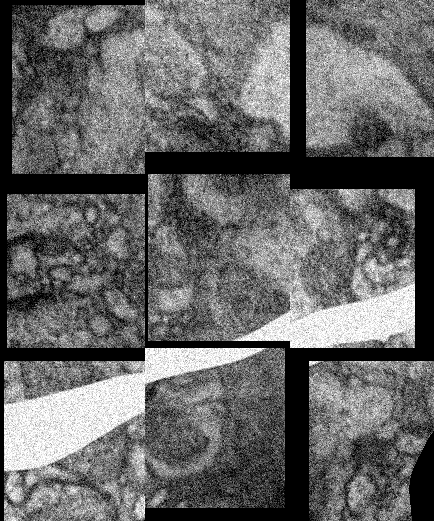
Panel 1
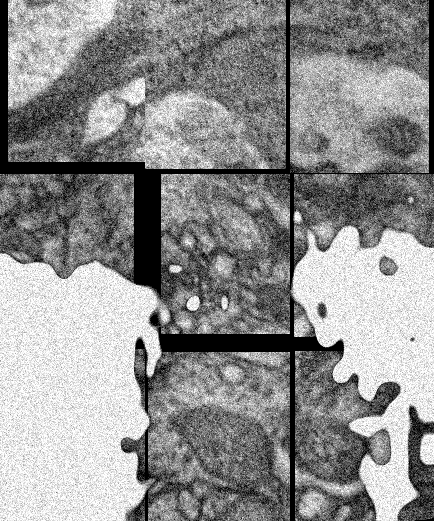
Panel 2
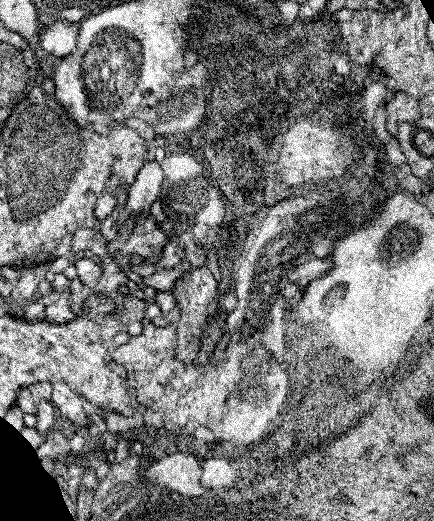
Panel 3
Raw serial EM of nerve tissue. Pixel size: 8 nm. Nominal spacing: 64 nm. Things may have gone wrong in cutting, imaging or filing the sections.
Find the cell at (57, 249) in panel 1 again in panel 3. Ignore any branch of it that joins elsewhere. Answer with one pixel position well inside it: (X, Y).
(99, 303)

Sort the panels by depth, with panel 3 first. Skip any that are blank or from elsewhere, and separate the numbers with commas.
3, 2, 1

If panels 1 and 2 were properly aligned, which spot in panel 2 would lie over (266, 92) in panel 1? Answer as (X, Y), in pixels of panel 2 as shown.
(316, 139)

